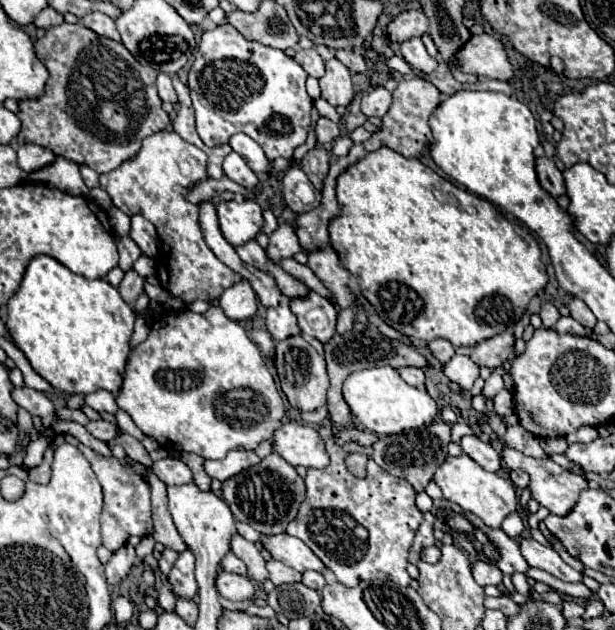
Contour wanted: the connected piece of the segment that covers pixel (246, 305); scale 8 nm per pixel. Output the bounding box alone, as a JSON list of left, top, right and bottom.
[219,279,257,321]

